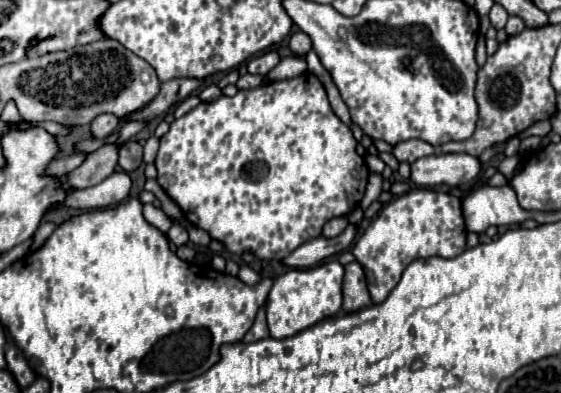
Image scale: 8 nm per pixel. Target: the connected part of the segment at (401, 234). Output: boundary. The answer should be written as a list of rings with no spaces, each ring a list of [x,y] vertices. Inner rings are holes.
[[[414,188],[406,195],[390,201],[370,227],[358,237],[352,247],[356,261],[362,265],[368,281],[368,291],[374,303],[382,303],[396,287],[402,271],[416,259],[426,257],[456,257],[466,249],[466,227],[458,197],[428,188]]]

